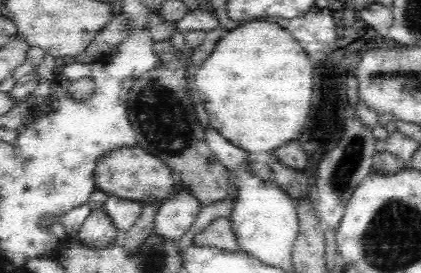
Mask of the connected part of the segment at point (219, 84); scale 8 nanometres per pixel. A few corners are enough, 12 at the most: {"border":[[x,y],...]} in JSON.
{"border":[[278,24],[227,31],[196,68],[244,154],[298,138],[312,66]]}

